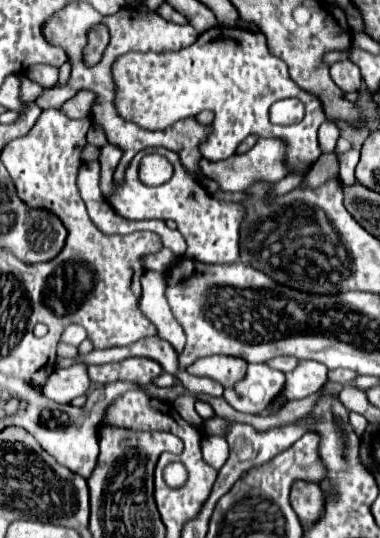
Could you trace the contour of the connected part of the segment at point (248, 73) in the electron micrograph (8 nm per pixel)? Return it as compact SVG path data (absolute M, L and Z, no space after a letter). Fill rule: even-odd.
M218 26L200 34L190 48L178 52L128 52L112 64L112 80L116 86L116 112L122 114L124 120L146 130L164 130L176 120L196 116L202 110L214 110L216 118L212 122L212 134L200 146L206 160L230 158L248 134L286 140L290 172L310 168L322 154L318 144L318 126L326 120L322 102L298 88L298 84L292 84L286 64L270 54L266 38L260 32L238 28L236 40L230 30ZM292 96L304 102L304 120L290 126L272 124L268 118L270 106L276 100Z

